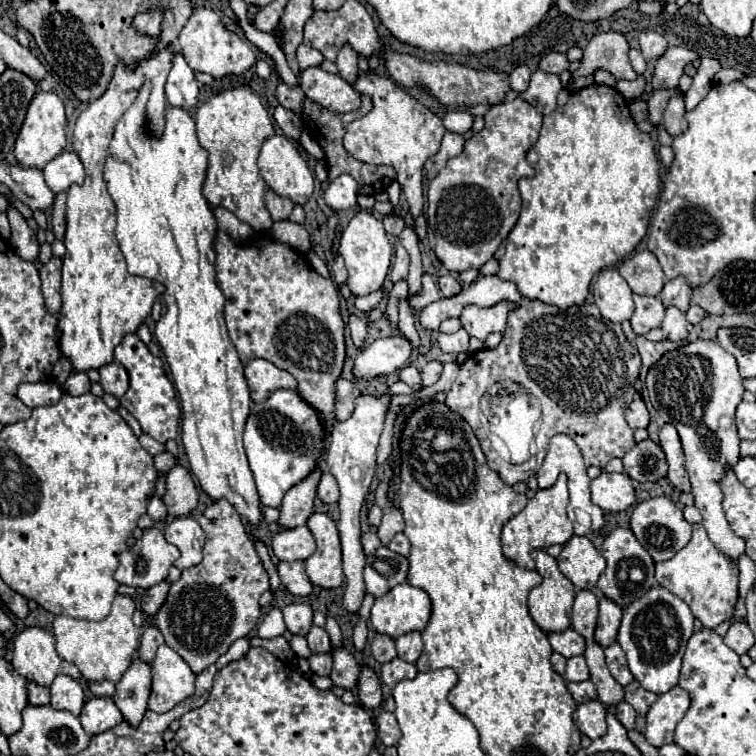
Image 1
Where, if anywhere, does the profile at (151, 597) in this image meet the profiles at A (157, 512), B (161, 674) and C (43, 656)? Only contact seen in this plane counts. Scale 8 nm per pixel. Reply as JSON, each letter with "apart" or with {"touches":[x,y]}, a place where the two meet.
{"A":"apart","B":"apart","C":"apart"}

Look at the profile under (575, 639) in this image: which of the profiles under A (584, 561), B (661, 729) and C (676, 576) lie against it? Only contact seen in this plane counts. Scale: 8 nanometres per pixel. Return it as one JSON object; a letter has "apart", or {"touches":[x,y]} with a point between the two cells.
{"A":"apart","B":"apart","C":"apart"}

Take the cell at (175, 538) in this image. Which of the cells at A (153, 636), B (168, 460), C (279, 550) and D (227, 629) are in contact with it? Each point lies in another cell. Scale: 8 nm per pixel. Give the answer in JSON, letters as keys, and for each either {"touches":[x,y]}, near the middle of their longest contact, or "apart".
{"A":"apart","B":"apart","C":"apart","D":{"touches":[202,548]}}

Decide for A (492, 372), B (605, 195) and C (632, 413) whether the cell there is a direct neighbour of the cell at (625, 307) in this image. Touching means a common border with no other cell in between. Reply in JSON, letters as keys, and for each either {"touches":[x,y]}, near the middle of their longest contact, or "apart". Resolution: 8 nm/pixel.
{"A":{"touches":[602,315]},"B":{"touches":[595,276]},"C":"apart"}

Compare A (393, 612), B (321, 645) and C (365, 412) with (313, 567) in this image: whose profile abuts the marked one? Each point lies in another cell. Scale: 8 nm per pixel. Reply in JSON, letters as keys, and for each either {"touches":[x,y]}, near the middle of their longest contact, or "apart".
{"A":"apart","B":"apart","C":{"touches":[341,552]}}

